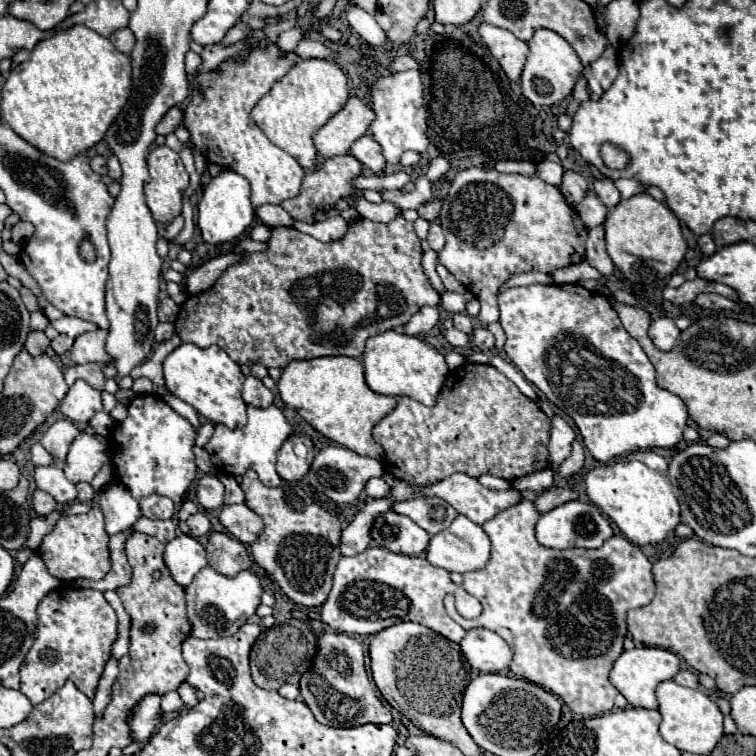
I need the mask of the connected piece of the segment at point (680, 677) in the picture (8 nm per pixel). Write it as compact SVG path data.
M681 670L673 680L675 680L677 684L681 684L681 686L687 686L687 688L699 688L697 676L695 676L693 672L689 672L689 670Z

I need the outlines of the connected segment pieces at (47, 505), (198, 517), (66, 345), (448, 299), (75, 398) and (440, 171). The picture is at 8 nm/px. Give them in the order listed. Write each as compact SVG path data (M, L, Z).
M35 490L33 492L33 510L39 516L45 516L45 514L51 514L53 510L57 510L57 502L53 500L51 494L47 494L43 490Z
M197 512L197 514L189 516L189 518L187 518L187 526L189 526L189 530L191 530L191 536L193 536L193 538L205 536L205 534L209 534L209 530L211 530L211 522L209 522L209 520L207 520L207 516L205 516L205 514L201 514L201 512Z
M59 334L53 342L51 342L51 348L61 356L61 354L65 354L69 348L73 346L73 338L69 338L67 334Z
M453 292L441 294L441 306L447 312L463 312L469 300L475 300L475 296L469 292L465 292L465 294L453 294Z
M77 380L63 398L59 410L67 420L87 424L99 410L103 410L101 394L99 390L91 388L85 380Z
M435 158L435 160L431 160L429 162L429 168L427 168L427 178L429 178L429 182L435 182L439 176L443 176L445 172L449 170L449 162L445 160L445 158Z

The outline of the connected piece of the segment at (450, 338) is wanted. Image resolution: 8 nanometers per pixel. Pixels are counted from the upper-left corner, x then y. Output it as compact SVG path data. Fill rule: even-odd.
M457 328L445 330L445 338L447 338L447 342L449 342L451 346L465 346L465 344L469 342L469 336L463 334L463 332L459 332Z

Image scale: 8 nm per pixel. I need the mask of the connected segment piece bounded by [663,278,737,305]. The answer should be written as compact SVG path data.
M701 278L687 280L687 282L683 282L678 288L666 286L663 290L663 298L673 304L681 305L683 302L693 302L695 296L699 296L703 292L715 292L715 294L721 294L721 296L737 302L737 294L735 294L733 288L729 288L725 284L701 280Z

